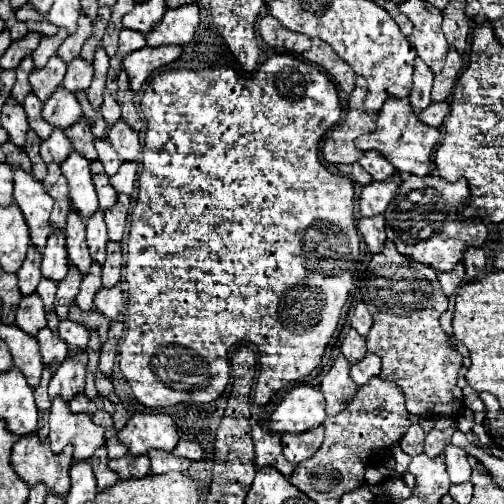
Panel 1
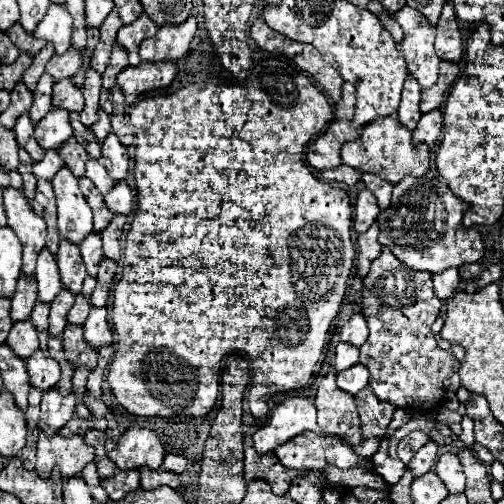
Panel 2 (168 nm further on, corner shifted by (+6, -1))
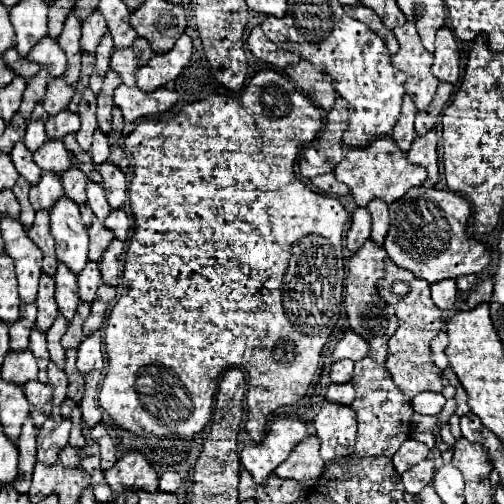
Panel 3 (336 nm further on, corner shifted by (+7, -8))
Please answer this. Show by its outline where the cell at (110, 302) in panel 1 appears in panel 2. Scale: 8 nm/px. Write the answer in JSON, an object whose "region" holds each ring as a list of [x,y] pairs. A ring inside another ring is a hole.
{"region":[[[106,307],[102,309],[90,309],[90,315],[84,325],[84,341],[92,349],[102,349],[106,345],[112,345],[112,331],[106,319]]]}

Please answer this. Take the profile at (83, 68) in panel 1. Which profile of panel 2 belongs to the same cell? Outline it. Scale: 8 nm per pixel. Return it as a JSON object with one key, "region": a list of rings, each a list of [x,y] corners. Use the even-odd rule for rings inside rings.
{"region":[[[58,81],[54,85],[54,95],[52,95],[52,105],[56,109],[66,109],[66,111],[82,111],[84,101],[82,101],[82,89],[78,89],[72,81]]]}

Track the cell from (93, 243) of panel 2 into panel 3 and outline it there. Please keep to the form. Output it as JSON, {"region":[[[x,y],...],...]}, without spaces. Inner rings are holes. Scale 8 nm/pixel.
{"region":[[[87,262],[79,274],[79,296],[83,302],[93,302],[97,288],[103,284],[97,262]]]}

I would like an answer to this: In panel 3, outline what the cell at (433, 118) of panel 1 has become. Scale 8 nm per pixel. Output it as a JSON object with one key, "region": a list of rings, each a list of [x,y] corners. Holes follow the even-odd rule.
{"region":[[[429,130],[425,136],[417,136],[411,150],[407,152],[407,160],[413,164],[421,164],[429,172],[431,184],[439,180],[439,168],[437,168],[437,130]]]}

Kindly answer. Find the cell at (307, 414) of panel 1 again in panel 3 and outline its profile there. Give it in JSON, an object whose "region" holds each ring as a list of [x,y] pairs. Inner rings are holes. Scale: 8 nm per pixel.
{"region":[[[279,418],[275,420],[265,438],[259,444],[245,446],[239,454],[245,470],[251,472],[253,480],[263,484],[267,476],[289,456],[289,452],[309,436],[309,424],[301,418]]]}

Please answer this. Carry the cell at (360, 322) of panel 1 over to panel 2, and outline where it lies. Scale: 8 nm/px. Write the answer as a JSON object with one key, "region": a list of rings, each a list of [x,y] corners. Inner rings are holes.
{"region":[[[356,313],[342,329],[340,329],[340,341],[346,341],[354,347],[362,347],[368,339],[368,325],[362,313]]]}

